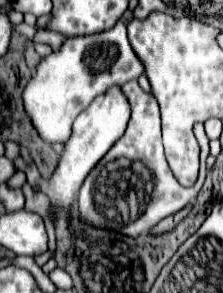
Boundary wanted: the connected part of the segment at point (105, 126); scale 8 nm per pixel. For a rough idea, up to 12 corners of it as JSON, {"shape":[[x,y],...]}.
{"shape":[[111,88],[73,124],[51,178],[27,182],[65,212],[123,136],[129,104]]}

